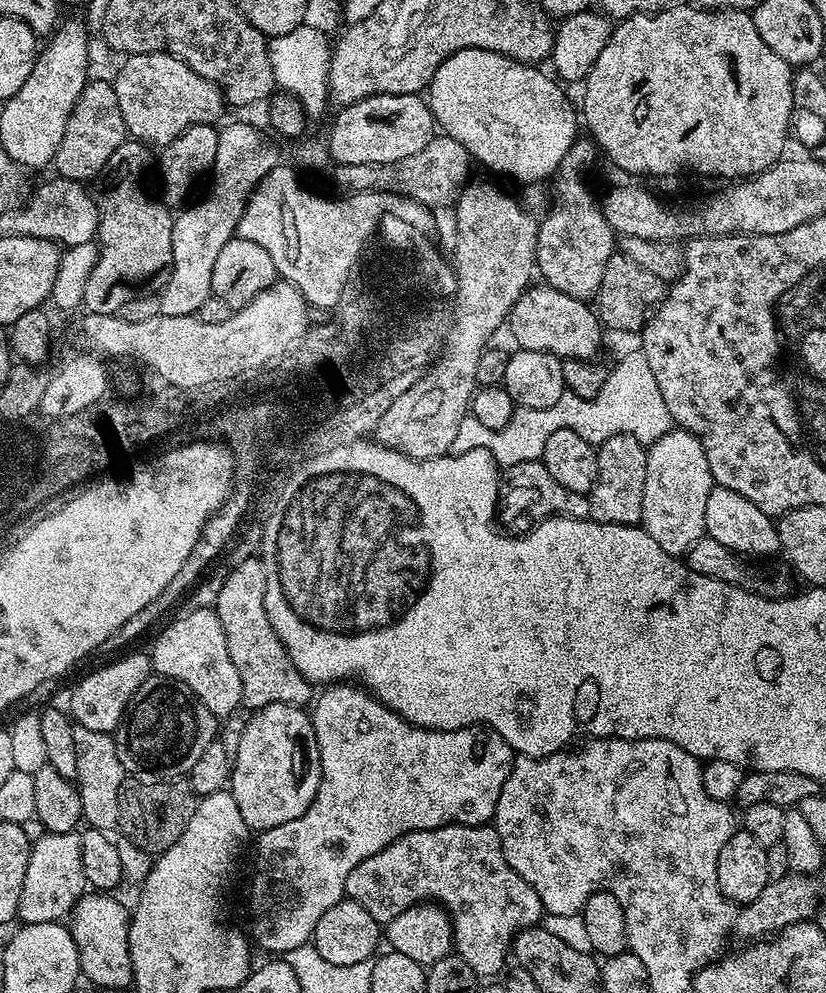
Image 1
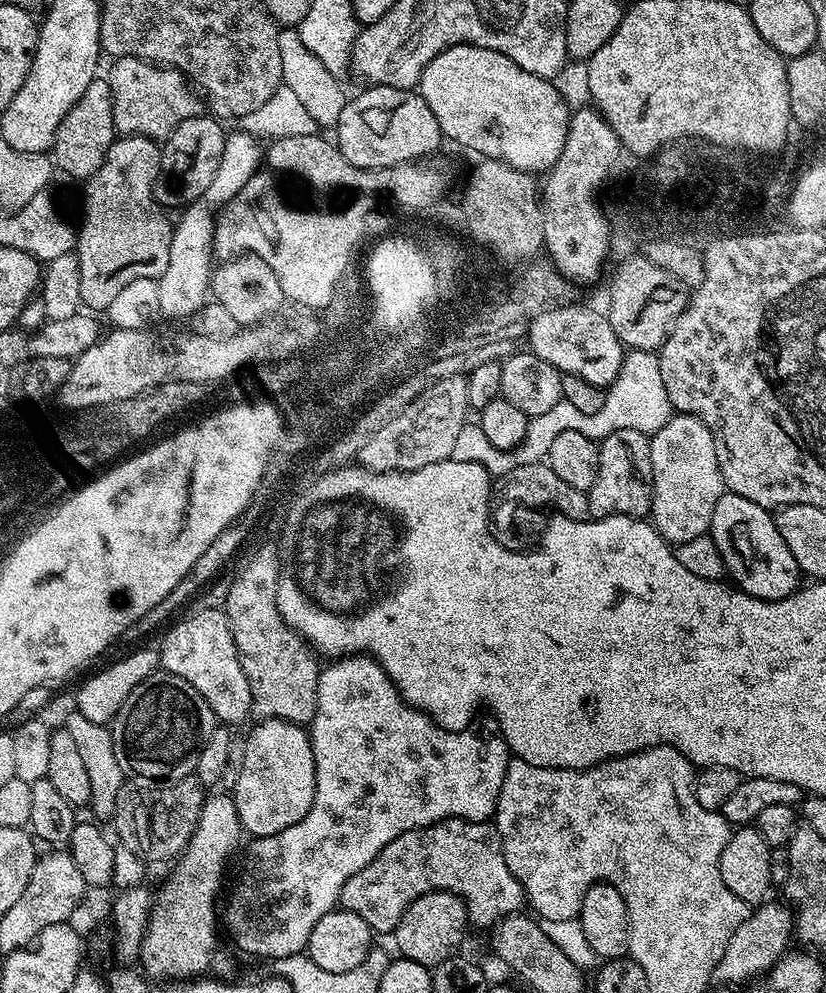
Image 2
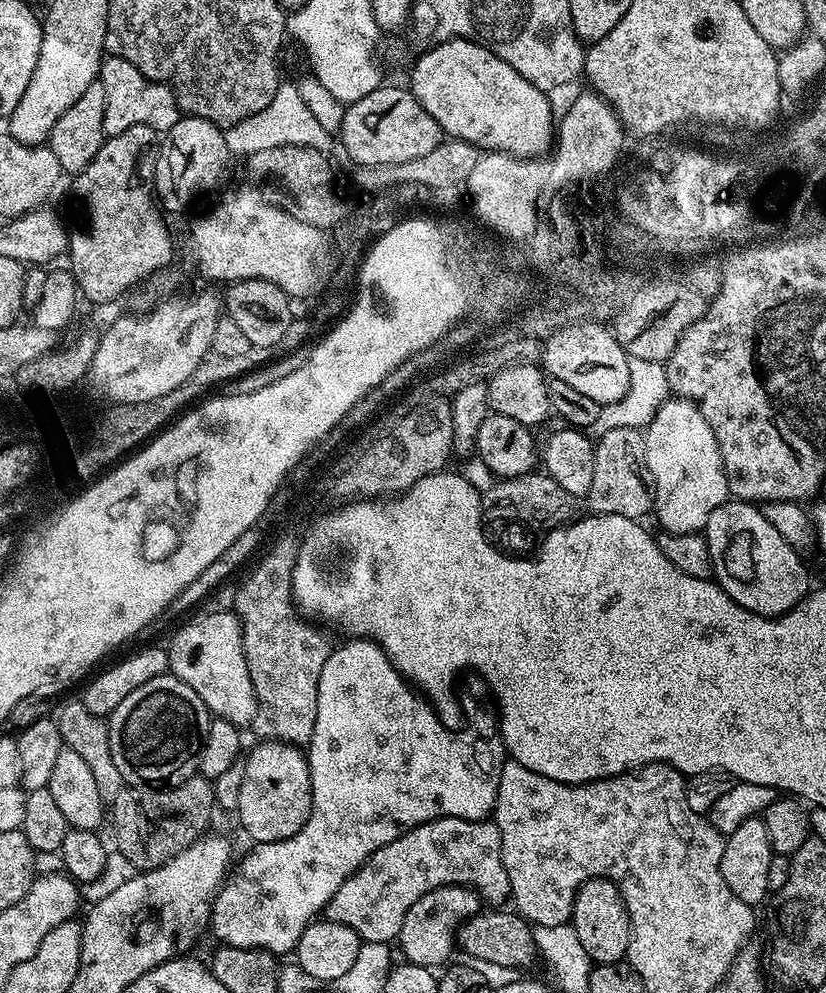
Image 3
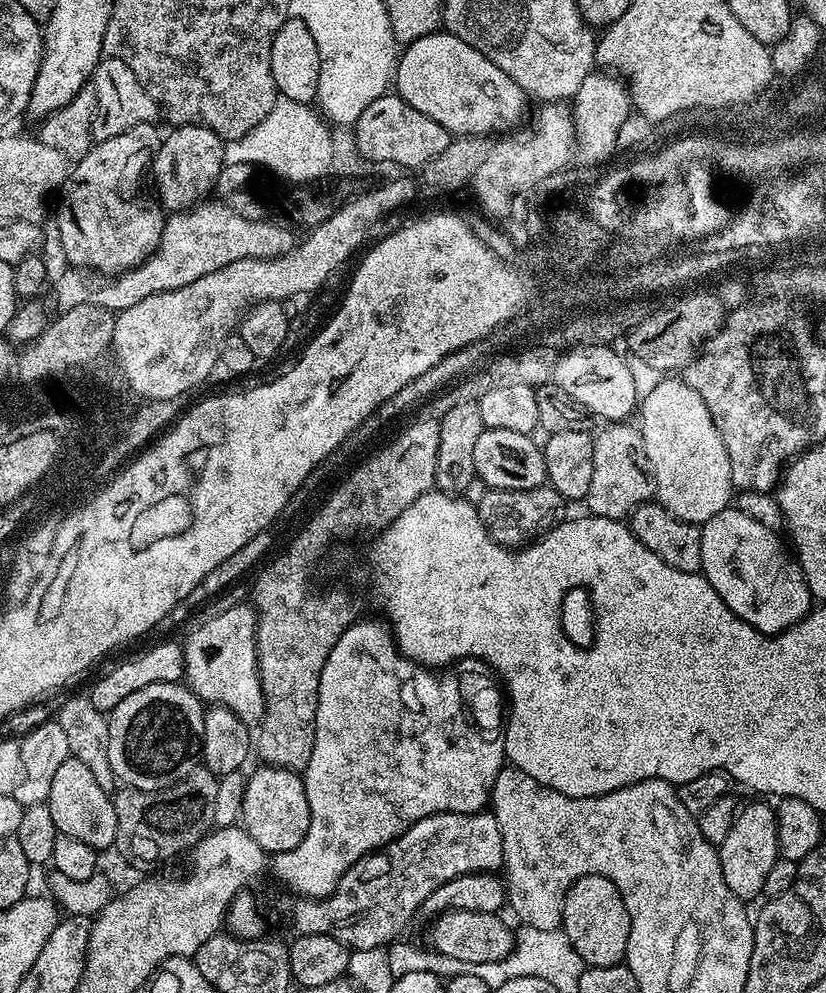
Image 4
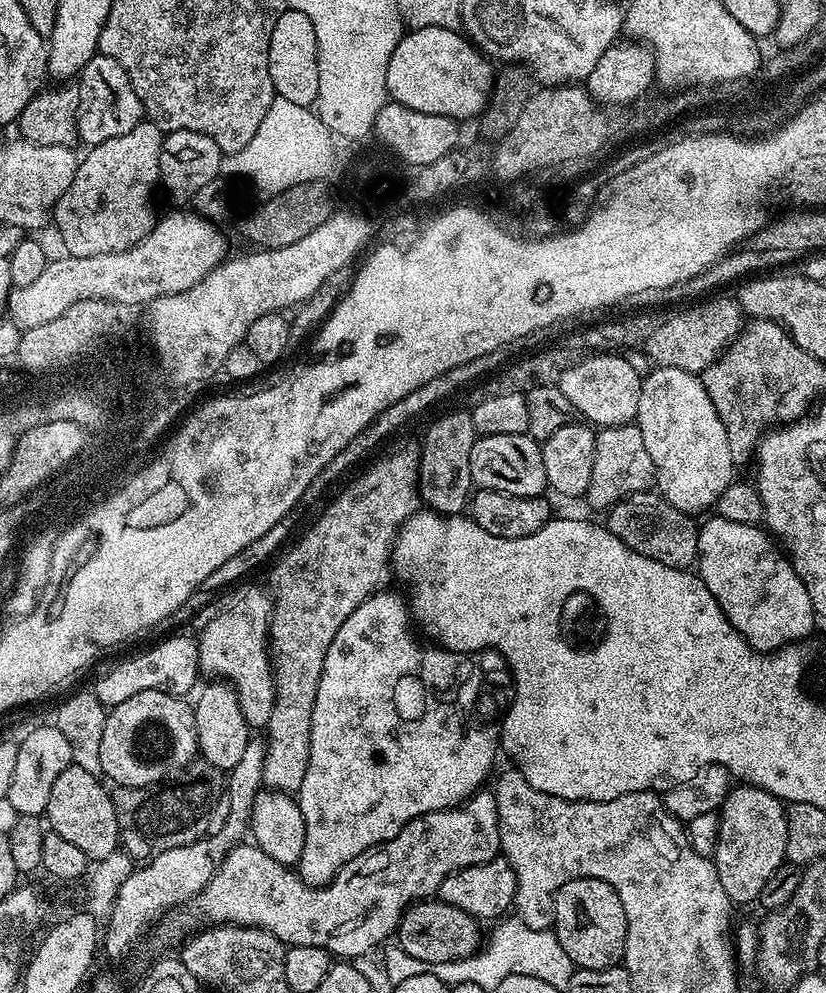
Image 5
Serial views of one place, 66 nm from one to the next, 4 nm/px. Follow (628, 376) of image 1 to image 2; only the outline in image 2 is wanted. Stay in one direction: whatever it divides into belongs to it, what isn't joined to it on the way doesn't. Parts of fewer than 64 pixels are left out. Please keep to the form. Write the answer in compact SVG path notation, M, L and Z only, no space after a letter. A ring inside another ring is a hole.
M634 348L625 355L618 378L608 385L602 407L594 414L582 414L582 410L575 409L570 402L561 399L560 404L546 410L546 414L529 419L524 439L511 452L490 446L486 434L482 434L478 426L465 426L458 434L458 442L454 442L454 459L463 464L479 464L489 477L495 478L523 464L541 463L548 455L550 442L554 442L562 430L578 430L578 434L586 434L586 438L599 442L614 434L614 430L638 430L649 434L657 432L666 426L673 415L670 398L666 398L666 382L662 382L659 355Z

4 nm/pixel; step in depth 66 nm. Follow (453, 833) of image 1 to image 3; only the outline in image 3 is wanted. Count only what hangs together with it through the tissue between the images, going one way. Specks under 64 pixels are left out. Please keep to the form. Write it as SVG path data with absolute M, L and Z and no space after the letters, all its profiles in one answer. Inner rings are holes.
M441 816L438 820L431 820L412 828L406 834L394 838L382 850L364 863L342 886L338 886L338 894L330 898L326 909L327 919L338 922L343 928L356 932L361 941L370 943L384 943L395 941L400 934L402 918L406 918L406 910L422 898L422 894L430 894L430 890L438 890L447 884L464 884L467 888L475 888L481 901L492 906L500 906L503 900L510 896L510 882L504 869L502 858L502 838L498 826L491 819L463 820L453 816Z

